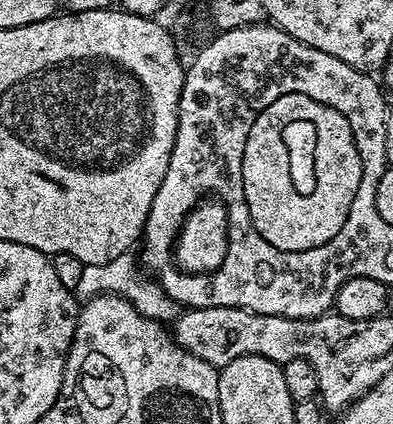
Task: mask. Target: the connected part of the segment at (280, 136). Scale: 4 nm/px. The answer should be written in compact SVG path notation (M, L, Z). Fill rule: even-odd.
M292 93L290 103L280 97L272 104L274 107L264 111L266 119L252 127L250 143L244 146L243 169L254 171L254 175L243 185L258 195L258 203L254 199L245 199L245 203L248 211L258 207L258 223L253 224L270 227L269 242L282 243L283 250L303 252L323 243L318 235L310 235L306 227L314 227L314 231L330 227L330 236L334 237L344 225L357 190L358 157L347 123L342 116L332 113L326 103L304 93ZM274 227L282 227L282 231L274 231Z

